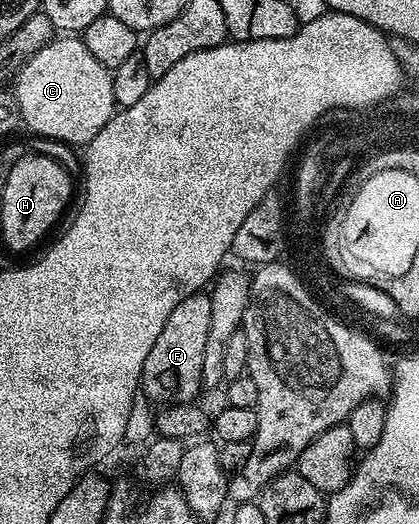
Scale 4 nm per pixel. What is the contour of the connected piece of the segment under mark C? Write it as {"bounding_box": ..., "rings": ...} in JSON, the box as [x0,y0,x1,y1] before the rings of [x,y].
{"bounding_box":[16,35,115,147],"rings":[[[61,35],[47,43],[43,51],[34,55],[17,72],[16,85],[17,110],[21,113],[24,128],[29,128],[41,137],[50,137],[53,141],[66,141],[69,145],[81,145],[80,147],[88,146],[89,141],[99,135],[99,131],[112,119],[115,112],[112,72],[87,51],[84,40],[77,35]]]}

